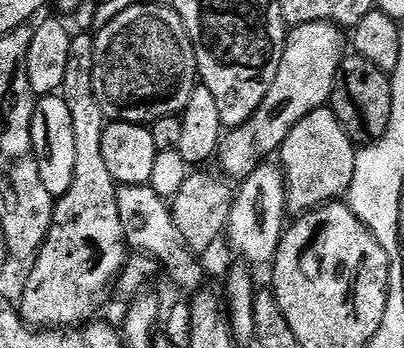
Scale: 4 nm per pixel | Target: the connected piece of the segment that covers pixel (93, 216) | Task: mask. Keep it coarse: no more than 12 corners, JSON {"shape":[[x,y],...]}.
{"shape":[[94,36],[60,95],[76,178],[22,288],[38,330],[93,321],[128,259]]}

